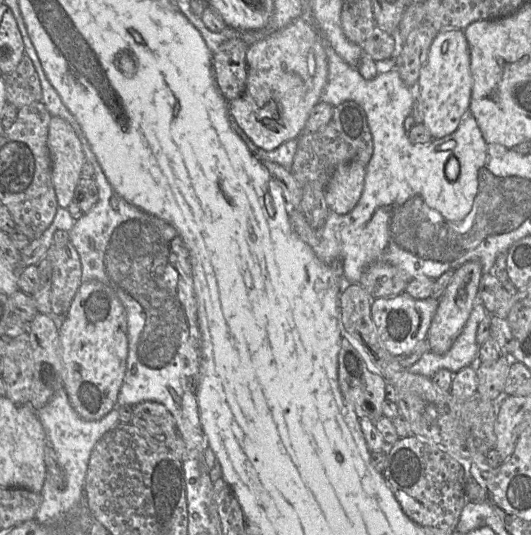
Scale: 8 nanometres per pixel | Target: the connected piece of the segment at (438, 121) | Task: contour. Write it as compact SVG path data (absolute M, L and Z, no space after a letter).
M442 28L431 44L415 87L423 111L422 123L433 139L456 131L461 120L469 113L472 87L470 50L464 31L458 28Z

